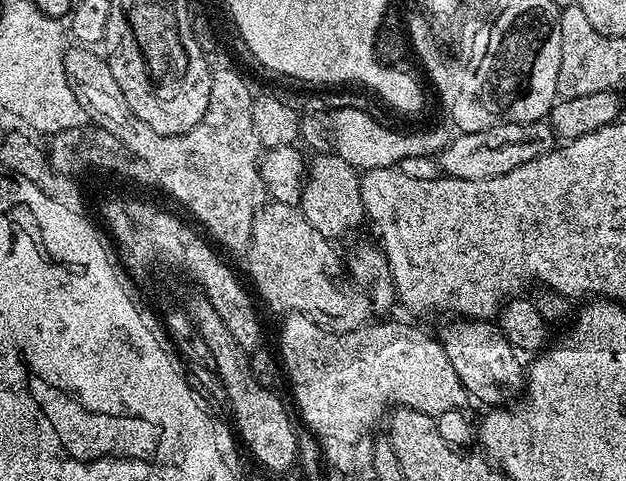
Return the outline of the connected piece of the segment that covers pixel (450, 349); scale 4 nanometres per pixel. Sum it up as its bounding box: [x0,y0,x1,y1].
[440,318,524,406]

